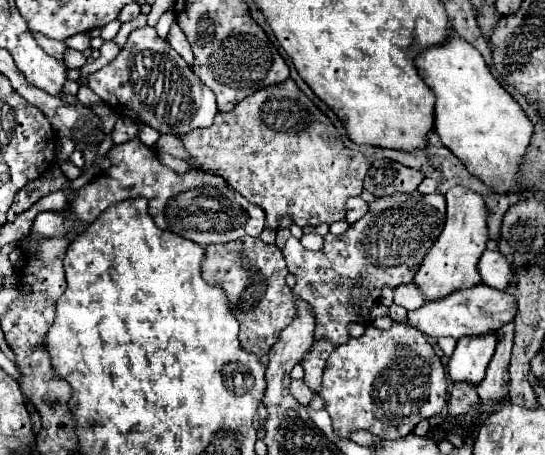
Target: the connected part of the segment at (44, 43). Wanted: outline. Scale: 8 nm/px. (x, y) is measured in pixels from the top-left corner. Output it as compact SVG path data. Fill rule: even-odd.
M35 35L35 39L39 41L39 45L51 55L51 57L55 57L57 61L61 61L63 63L63 53L67 51L67 45L65 45L65 41L55 41L55 39L47 39L47 37L43 37L43 35Z

